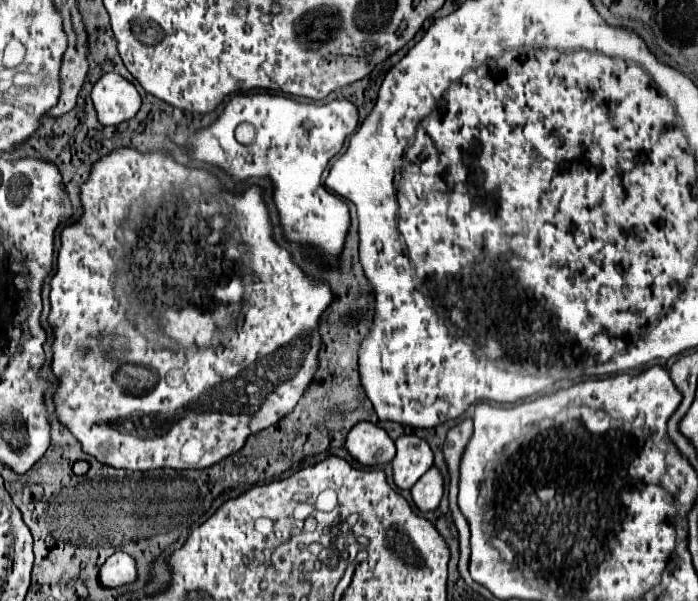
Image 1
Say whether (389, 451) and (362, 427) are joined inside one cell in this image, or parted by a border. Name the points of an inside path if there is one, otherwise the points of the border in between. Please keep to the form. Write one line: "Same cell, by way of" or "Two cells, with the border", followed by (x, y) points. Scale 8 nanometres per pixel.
Same cell, by way of (374, 433)

